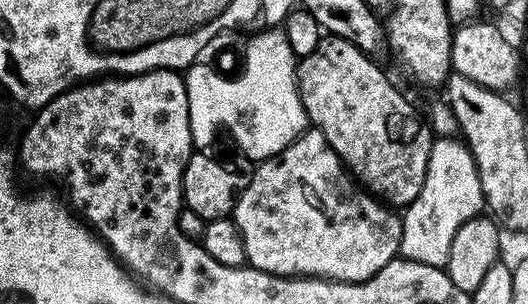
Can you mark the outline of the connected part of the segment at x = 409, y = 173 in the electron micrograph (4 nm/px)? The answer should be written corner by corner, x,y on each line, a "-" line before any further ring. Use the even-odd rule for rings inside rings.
337,35
321,38
314,53
303,56
296,69
296,88
300,91
300,100
308,114
309,124
330,141
344,166
354,176
357,183
363,185
371,194
379,197
385,204
403,209
422,193
426,181
426,169
430,161
433,132
423,118
416,116
408,99
384,76
382,68
375,58
359,51
353,43

